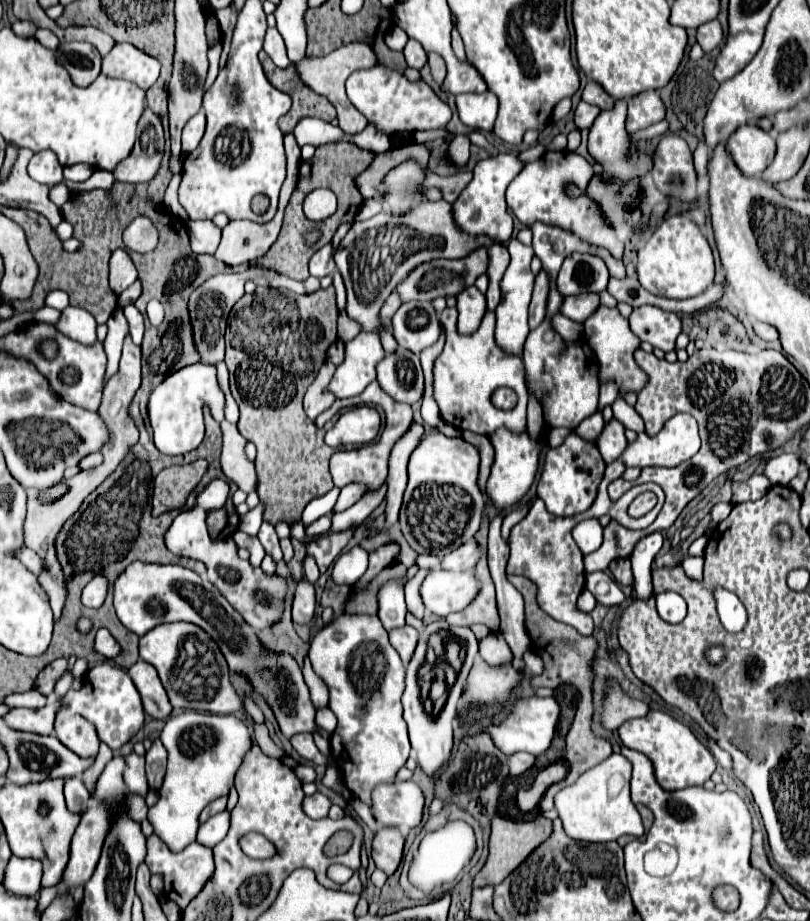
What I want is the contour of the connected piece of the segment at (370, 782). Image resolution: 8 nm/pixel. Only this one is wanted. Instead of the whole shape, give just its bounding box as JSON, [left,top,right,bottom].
[308,614,410,806]

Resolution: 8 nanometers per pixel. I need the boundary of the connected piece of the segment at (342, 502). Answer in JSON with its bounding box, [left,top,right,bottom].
[334,484,366,512]

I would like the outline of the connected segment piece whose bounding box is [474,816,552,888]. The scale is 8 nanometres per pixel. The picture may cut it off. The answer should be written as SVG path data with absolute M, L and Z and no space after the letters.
M496 816L492 820L492 834L490 834L490 856L482 868L482 872L474 878L474 888L476 886L496 886L498 882L502 882L508 874L512 874L542 842L546 842L546 838L552 834L552 820L540 816L536 820L530 822L514 822L514 820L506 820Z

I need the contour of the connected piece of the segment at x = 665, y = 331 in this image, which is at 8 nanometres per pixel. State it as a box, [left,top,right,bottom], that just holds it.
[630,306,682,352]

